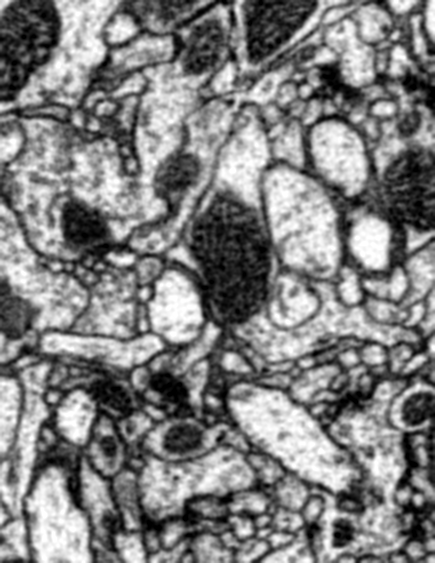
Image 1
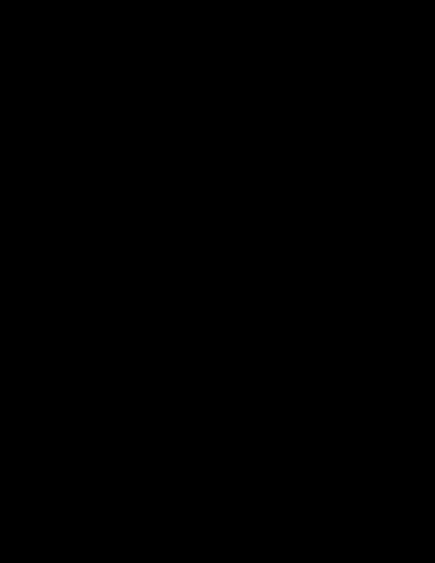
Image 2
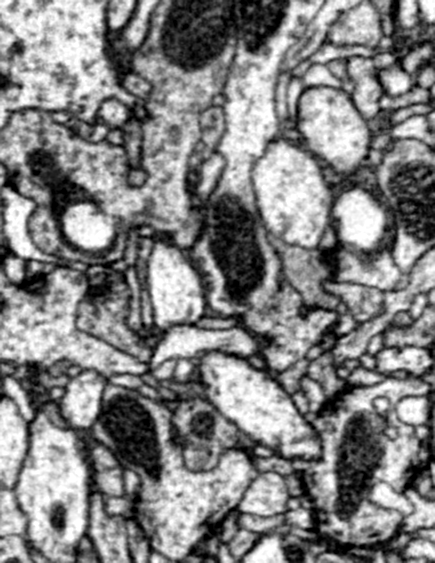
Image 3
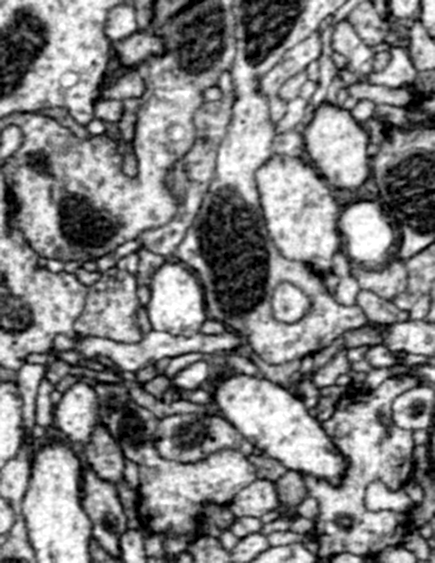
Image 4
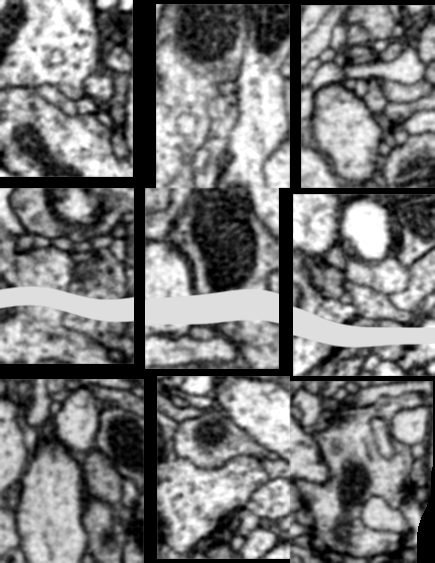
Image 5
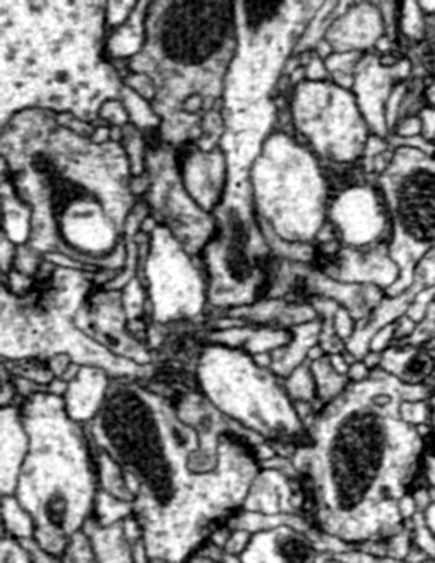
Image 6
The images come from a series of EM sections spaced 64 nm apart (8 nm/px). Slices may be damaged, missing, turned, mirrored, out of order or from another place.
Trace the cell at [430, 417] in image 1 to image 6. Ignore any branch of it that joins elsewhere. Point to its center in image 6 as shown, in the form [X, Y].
[416, 413]

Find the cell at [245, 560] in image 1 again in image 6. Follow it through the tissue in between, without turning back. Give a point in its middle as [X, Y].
[238, 540]

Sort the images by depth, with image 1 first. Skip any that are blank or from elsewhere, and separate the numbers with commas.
1, 4, 5, 3, 6

